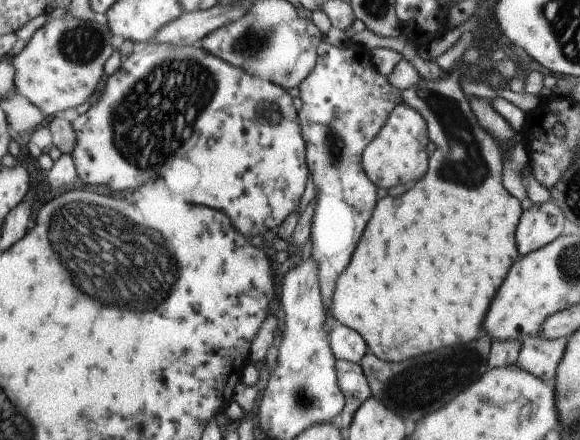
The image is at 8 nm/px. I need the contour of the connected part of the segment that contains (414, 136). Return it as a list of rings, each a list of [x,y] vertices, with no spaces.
[[[398,103],[387,116],[383,127],[364,147],[361,167],[367,179],[377,188],[394,188],[406,182],[416,182],[424,176],[428,157],[426,156],[427,124],[416,109]]]

